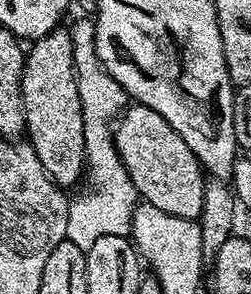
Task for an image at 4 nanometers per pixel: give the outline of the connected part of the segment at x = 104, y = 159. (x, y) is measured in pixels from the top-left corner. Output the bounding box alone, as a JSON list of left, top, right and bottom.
[65,21,139,249]

